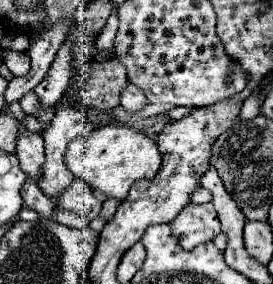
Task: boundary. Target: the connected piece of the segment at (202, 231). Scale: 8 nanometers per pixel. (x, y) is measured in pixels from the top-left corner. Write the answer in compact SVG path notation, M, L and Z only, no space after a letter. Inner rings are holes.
M188 204L176 220L170 222L170 228L180 238L184 250L192 250L200 242L212 240L220 232L220 220L212 204Z

